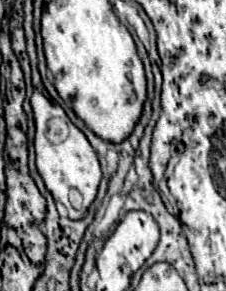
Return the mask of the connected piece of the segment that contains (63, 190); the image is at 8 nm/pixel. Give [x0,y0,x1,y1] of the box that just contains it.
[27,30,101,220]

